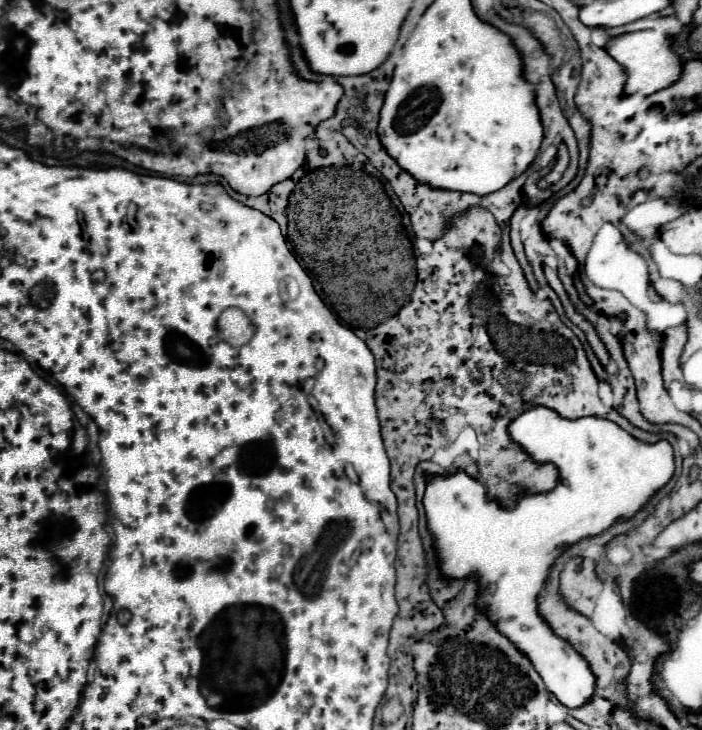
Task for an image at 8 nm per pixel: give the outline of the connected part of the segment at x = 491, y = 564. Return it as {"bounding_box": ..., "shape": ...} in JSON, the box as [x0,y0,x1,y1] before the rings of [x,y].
{"bounding_box":[423,407,675,707],"shape":[[[533,407],[519,415],[509,425],[511,439],[519,443],[535,461],[553,463],[559,469],[559,483],[549,493],[525,495],[517,501],[515,509],[501,509],[495,501],[489,501],[481,481],[471,479],[465,473],[455,473],[449,477],[433,477],[427,481],[427,491],[423,497],[427,525],[435,537],[435,547],[439,551],[439,563],[445,577],[463,579],[463,575],[479,575],[479,607],[487,611],[489,619],[497,629],[507,635],[535,665],[543,677],[547,689],[565,705],[581,707],[591,701],[595,693],[595,675],[583,659],[565,639],[557,637],[549,623],[539,615],[539,597],[547,583],[547,575],[557,561],[557,557],[581,539],[597,537],[611,525],[631,519],[647,501],[669,483],[675,471],[673,447],[661,439],[657,443],[643,443],[623,431],[619,425],[599,417],[581,417],[575,421],[555,415],[547,407]]]}

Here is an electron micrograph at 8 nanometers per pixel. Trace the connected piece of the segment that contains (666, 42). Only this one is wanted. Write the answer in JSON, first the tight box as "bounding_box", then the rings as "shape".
{"bounding_box":[605,29,683,95],"shape":[[[649,29],[649,31],[625,33],[625,35],[619,35],[613,41],[609,41],[605,45],[605,49],[619,65],[623,65],[623,69],[627,73],[627,83],[625,83],[627,95],[633,95],[633,93],[651,95],[655,91],[661,91],[665,87],[669,87],[671,83],[675,83],[675,79],[679,79],[679,75],[683,71],[683,61],[673,51],[673,39],[659,31]]]}

